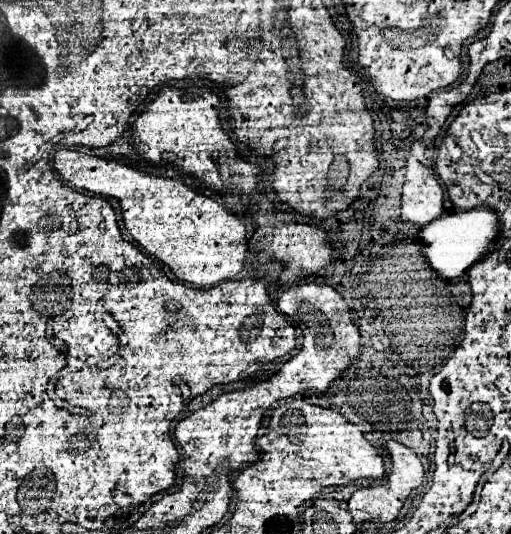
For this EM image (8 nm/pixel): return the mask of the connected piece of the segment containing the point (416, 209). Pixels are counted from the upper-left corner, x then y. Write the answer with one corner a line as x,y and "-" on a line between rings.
418,140
406,160
400,222
424,226
442,214
444,192
434,176
434,150

